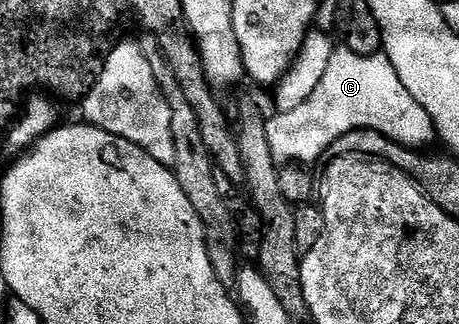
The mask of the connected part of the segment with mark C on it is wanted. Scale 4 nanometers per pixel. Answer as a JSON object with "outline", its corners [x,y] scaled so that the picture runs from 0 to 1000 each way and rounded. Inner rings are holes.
{"outline":[[[743,142],[725,154],[719,204],[684,287],[649,336],[601,343],[595,358],[582,370],[577,398],[588,463],[610,509],[680,509],[686,491],[704,494],[719,448],[765,404],[821,404],[891,460],[930,457],[930,441],[948,444],[954,429],[937,349],[893,299],[843,170],[782,170]]]}

